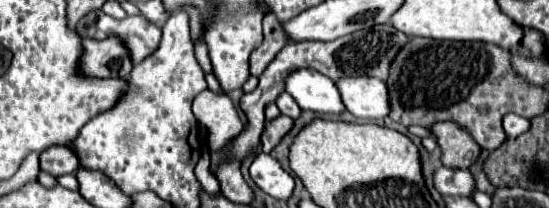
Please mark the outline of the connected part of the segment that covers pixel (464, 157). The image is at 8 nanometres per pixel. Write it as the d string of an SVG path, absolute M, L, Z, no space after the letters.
M437 122L431 132L441 146L441 162L445 166L467 170L479 160L481 148L473 142L471 134L455 122Z

